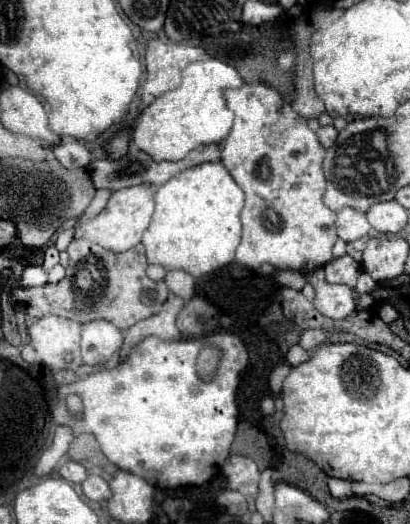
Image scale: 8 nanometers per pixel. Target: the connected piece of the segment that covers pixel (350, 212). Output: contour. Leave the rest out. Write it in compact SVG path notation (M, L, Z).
M343 207L337 213L335 227L337 227L339 239L343 239L347 243L365 237L369 233L369 229L371 229L371 225L367 223L367 217L361 211L355 211L351 207Z

